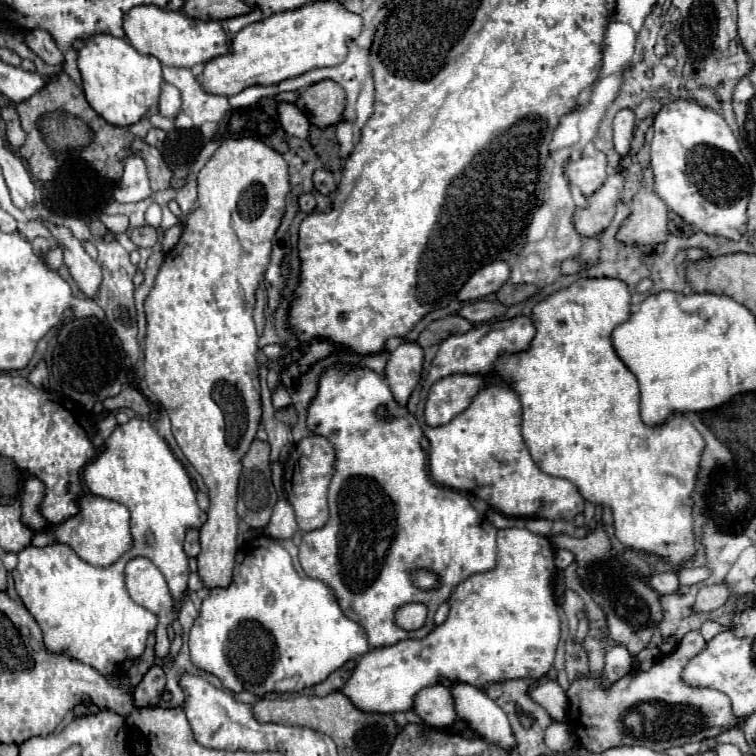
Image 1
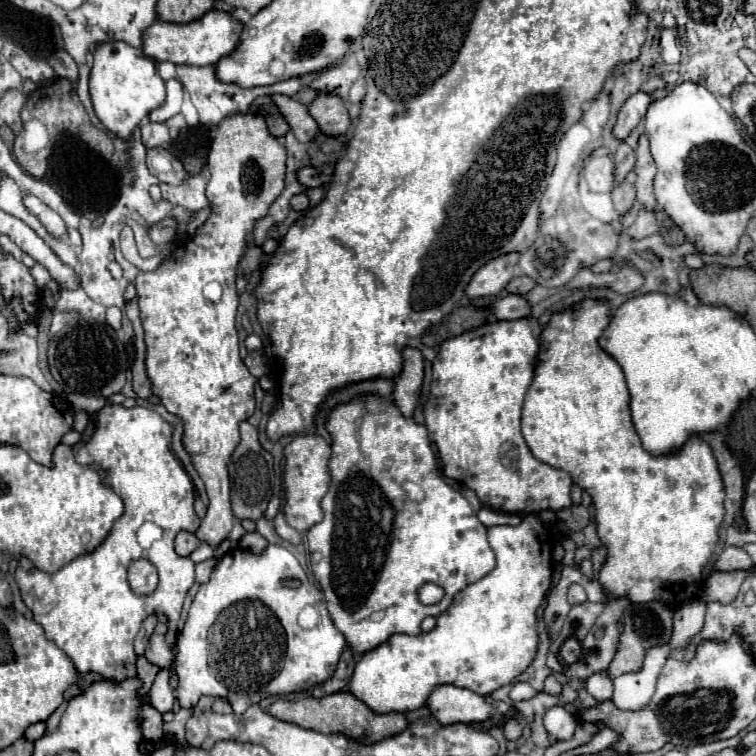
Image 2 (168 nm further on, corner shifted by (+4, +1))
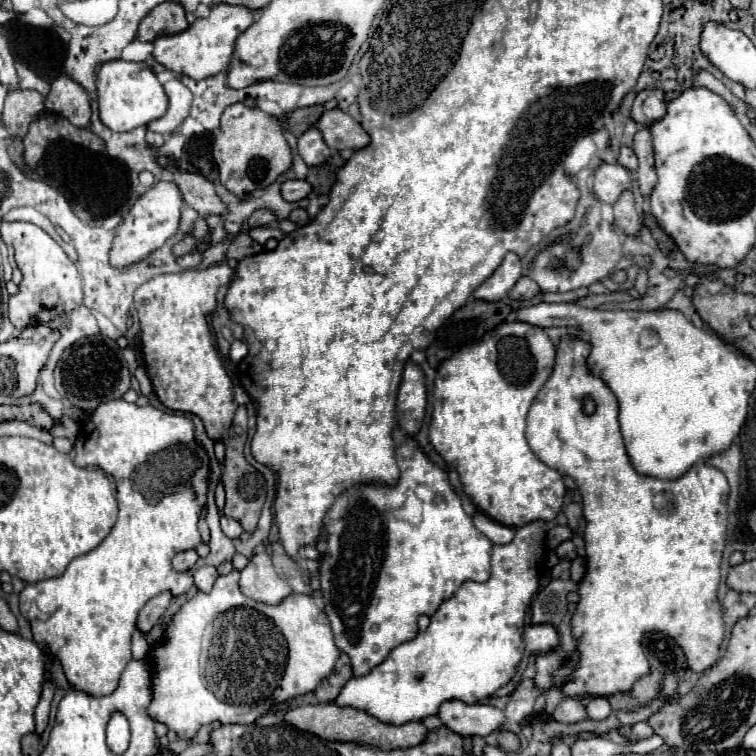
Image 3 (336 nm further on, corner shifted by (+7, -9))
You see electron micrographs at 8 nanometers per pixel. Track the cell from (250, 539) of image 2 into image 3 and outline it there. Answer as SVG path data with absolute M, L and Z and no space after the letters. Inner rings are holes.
M264 546L256 548L250 564L240 572L240 590L244 596L264 604L280 604L292 592L292 588L276 574Z

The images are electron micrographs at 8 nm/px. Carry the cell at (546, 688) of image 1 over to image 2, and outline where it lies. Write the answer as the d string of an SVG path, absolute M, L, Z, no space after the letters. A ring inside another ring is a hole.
M553 706L545 714L545 728L551 738L555 740L569 740L573 738L577 720L563 708L563 706Z

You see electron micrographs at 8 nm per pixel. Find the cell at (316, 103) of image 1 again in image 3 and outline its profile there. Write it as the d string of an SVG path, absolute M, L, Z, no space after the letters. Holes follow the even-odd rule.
M334 108L334 110L326 110L322 114L322 118L318 120L316 128L322 132L322 138L328 146L332 146L332 150L360 150L368 144L370 136L368 132L364 132L362 124L356 122L348 112Z

